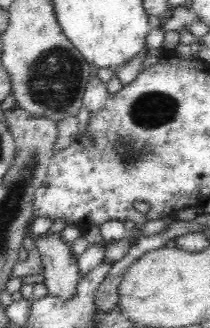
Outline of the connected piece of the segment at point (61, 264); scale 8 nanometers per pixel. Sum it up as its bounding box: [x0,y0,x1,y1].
[35,231,79,301]

